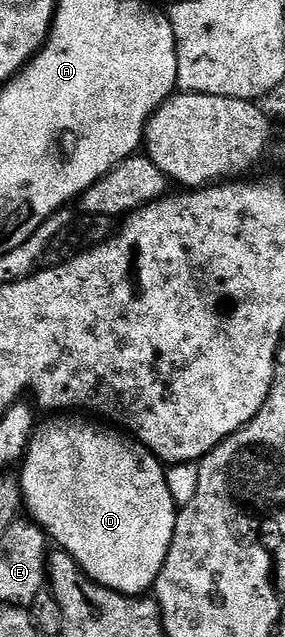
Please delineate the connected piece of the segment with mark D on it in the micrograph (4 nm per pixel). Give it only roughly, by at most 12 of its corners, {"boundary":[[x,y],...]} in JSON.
{"boundary":[[64,414],[23,507],[95,584],[153,591],[174,538],[145,444]]}

